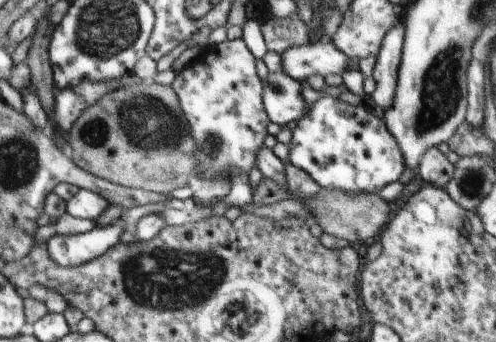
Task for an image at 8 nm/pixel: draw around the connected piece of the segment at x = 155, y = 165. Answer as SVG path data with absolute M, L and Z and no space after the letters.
M151 81L132 87L117 88L88 107L74 123L68 139L71 161L82 170L115 185L158 194L170 195L177 188L187 184L193 185L199 161L196 158L196 143L190 135L182 135L176 145L164 145L156 149L140 149L128 141L126 133L120 127L120 109L134 97L152 97L166 105L166 109L170 109L172 113L183 113L178 97L170 86Z

